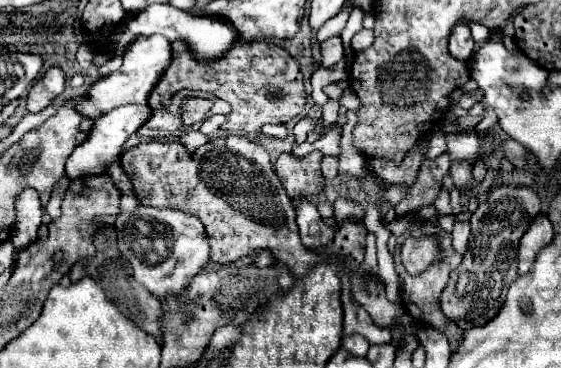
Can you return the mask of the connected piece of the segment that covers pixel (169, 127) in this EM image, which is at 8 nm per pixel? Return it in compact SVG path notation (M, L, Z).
M184 89L173 96L171 104L169 104L169 110L155 110L151 114L151 118L137 130L141 136L149 138L149 130L159 130L159 132L165 132L171 136L171 132L177 132L180 130L181 114L179 114L179 104L183 98L190 97L207 97L208 95L202 92L193 92L188 89Z

